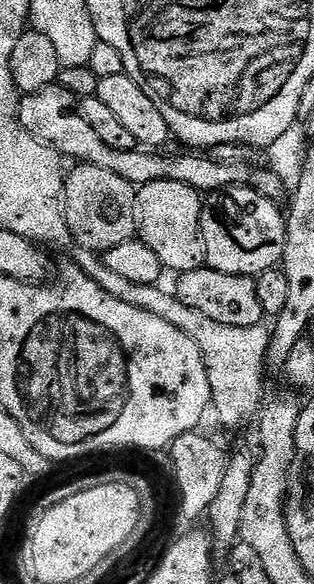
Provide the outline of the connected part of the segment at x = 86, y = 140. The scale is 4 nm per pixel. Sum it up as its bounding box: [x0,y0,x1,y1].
[20,84,286,199]

